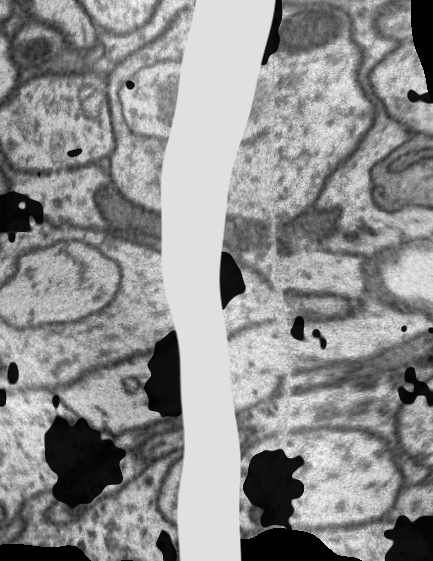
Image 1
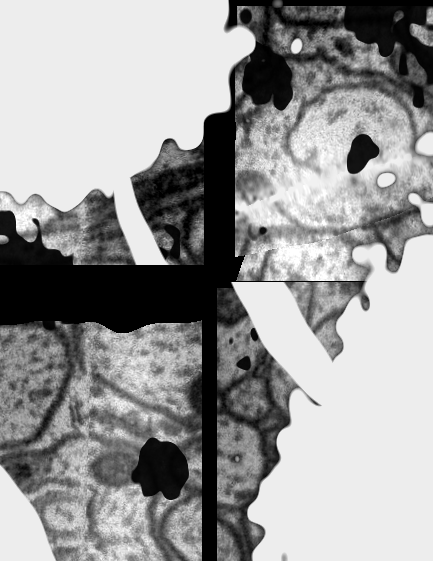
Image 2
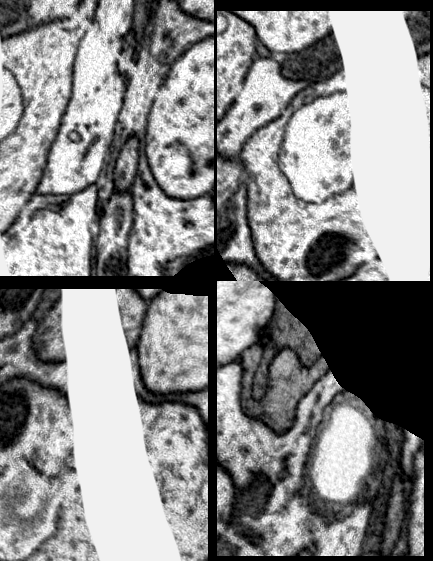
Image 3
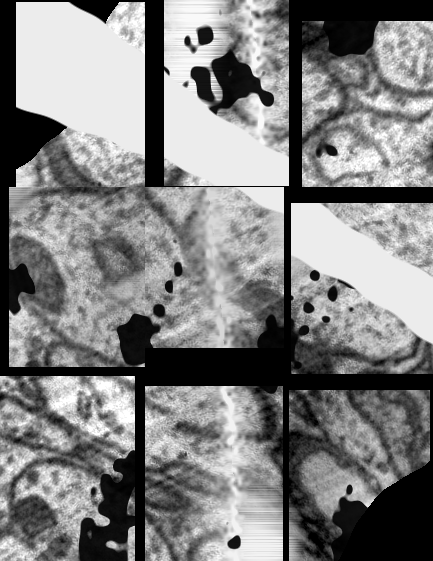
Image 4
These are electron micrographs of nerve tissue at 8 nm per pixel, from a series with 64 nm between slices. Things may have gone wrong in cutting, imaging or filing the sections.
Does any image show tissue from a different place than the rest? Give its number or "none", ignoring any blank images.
none

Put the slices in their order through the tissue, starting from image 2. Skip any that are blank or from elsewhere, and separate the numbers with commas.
2, 3, 1, 4

